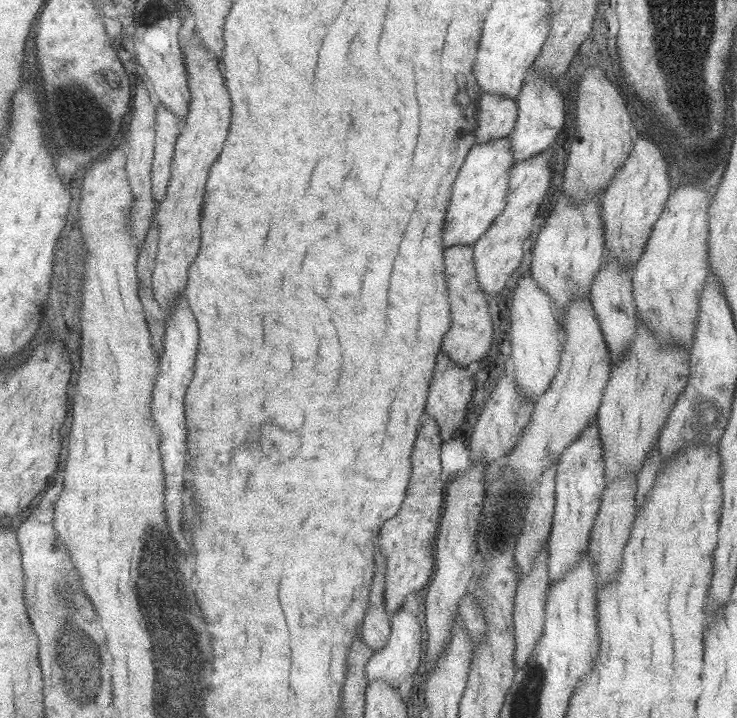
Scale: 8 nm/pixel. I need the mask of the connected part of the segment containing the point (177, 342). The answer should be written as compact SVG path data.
M186 293L176 298L170 316L168 314L164 347L164 355L160 358L158 381L155 390L153 390L152 408L156 423L162 432L162 454L164 456L166 485L168 486L168 517L172 526L172 533L181 550L185 550L185 554L193 554L195 548L185 538L186 534L183 534L183 522L186 521L183 498L185 498L185 490L187 490L183 476L185 476L185 470L187 470L187 454L189 454L189 448L185 446L189 436L186 396L196 373L195 364L197 354L199 354L199 324L197 324L195 313L191 310Z

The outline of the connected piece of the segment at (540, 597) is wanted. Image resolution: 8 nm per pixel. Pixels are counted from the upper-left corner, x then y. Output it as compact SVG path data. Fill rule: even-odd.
M544 544L536 554L531 572L516 586L515 605L512 611L515 641L514 666L516 670L519 670L527 662L531 651L535 649L535 643L543 635L544 602L546 601L548 588L548 570L546 570L545 562L546 546L547 544Z

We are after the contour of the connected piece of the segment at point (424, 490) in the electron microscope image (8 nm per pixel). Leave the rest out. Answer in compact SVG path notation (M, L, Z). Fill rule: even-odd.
M427 416L420 426L420 433L412 454L412 477L408 496L396 517L384 522L381 527L379 547L386 558L386 609L393 614L405 604L407 594L427 586L436 570L436 540L440 533L443 506L446 506L441 446L444 438L435 417Z

